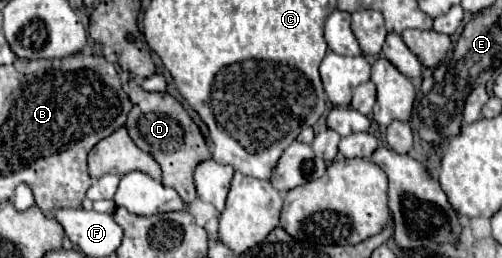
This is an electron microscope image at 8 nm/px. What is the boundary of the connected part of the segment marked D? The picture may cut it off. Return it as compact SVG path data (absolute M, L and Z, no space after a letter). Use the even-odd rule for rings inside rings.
M130 79L130 101L132 109L126 119L126 129L132 141L138 149L150 153L160 163L164 175L162 183L176 189L186 203L192 203L196 199L196 187L192 179L194 167L210 157L198 125L190 119L186 109L178 101L174 101L166 93L148 93L134 79Z

